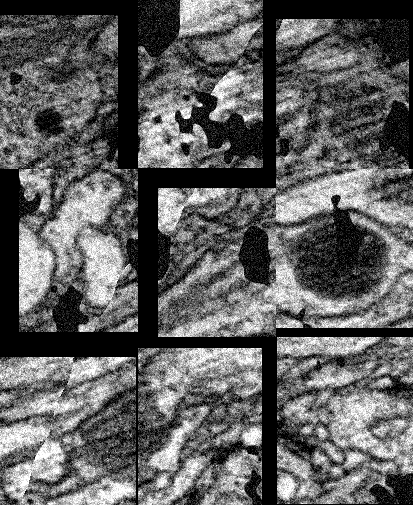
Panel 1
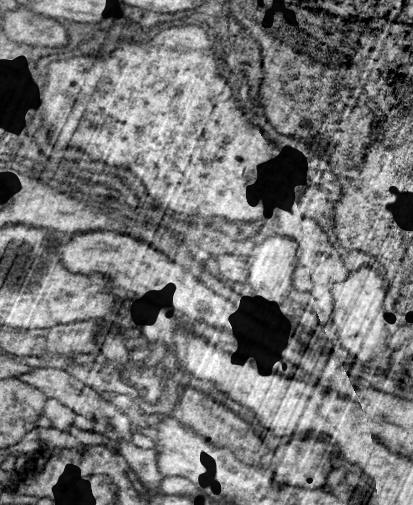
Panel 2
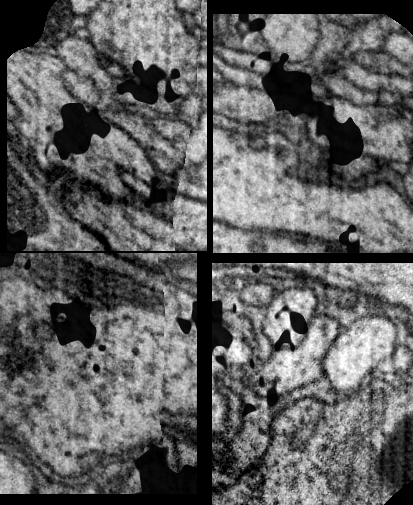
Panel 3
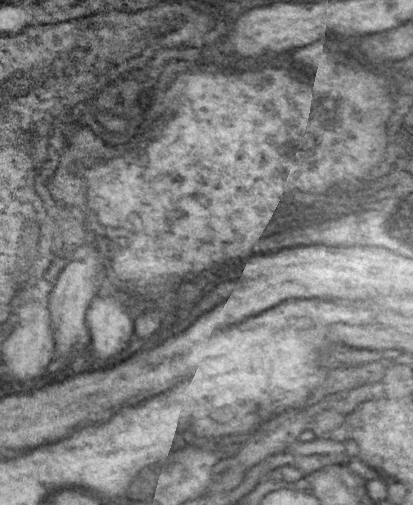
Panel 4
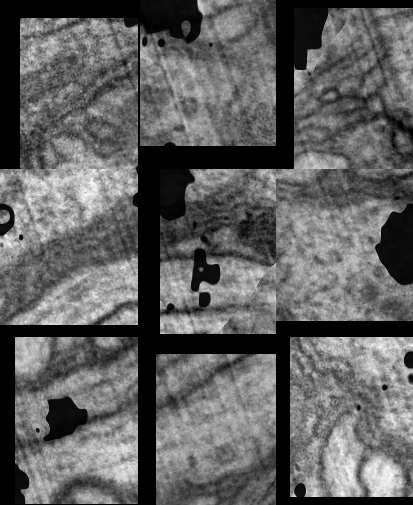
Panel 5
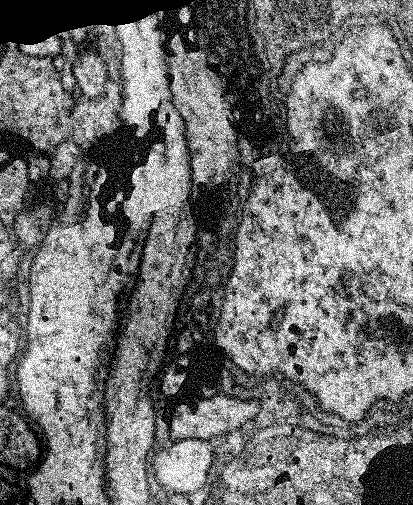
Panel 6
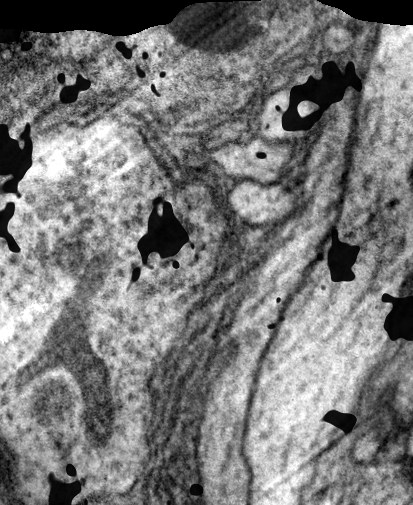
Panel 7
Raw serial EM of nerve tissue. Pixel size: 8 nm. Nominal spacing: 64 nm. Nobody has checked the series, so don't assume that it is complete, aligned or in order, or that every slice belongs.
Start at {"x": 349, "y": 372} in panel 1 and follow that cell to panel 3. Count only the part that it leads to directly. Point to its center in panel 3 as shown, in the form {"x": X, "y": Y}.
{"x": 251, "y": 105}

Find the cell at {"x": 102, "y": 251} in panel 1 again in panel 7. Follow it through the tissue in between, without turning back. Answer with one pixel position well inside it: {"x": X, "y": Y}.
{"x": 258, "y": 204}

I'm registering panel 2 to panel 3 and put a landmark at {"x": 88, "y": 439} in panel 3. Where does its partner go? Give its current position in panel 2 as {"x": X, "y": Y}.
{"x": 202, "y": 69}

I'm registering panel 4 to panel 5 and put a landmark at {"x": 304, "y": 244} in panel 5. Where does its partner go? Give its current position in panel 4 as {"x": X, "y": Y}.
{"x": 198, "y": 107}

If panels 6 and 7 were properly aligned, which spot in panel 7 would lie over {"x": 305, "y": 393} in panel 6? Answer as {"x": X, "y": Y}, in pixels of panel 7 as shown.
{"x": 147, "y": 161}

